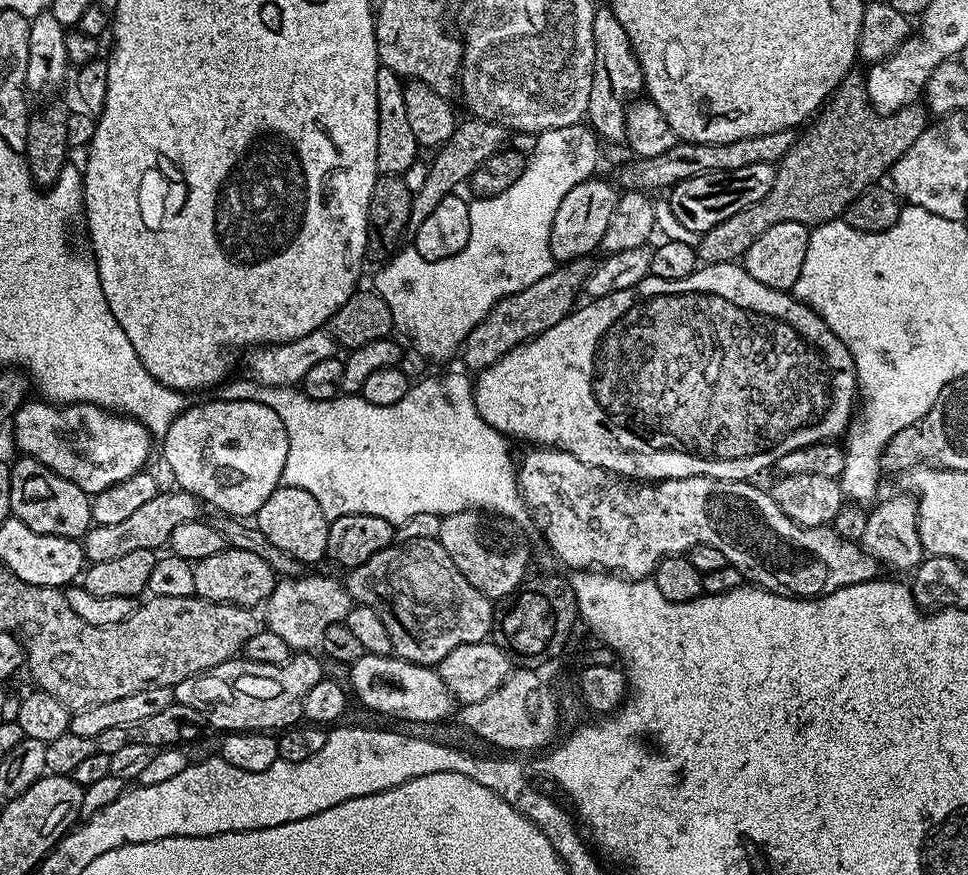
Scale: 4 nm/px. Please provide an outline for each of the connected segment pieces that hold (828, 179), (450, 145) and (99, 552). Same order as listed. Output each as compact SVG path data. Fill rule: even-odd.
M845 79L832 93L815 119L803 129L804 136L802 132L795 146L778 161L770 194L766 194L762 202L754 202L754 206L738 210L738 214L726 218L726 222L718 222L718 226L699 237L700 244L695 245L695 250L704 264L731 264L739 261L754 238L761 236L778 221L786 220L788 206L782 202L784 194L778 192L826 190L838 194L848 184L848 205L853 204L866 189L879 181L876 179L883 172L885 175L892 164L902 158L902 154L906 154L906 150L910 150L910 146L914 146L914 142L918 142L930 124L929 113L919 103L911 103L894 113L882 114L872 107L865 85L859 79L852 79Z
M461 119L449 140L435 149L433 156L436 157L433 158L432 165L430 163L427 165L422 187L412 194L407 227L409 233L416 233L418 226L426 222L426 218L438 207L438 202L442 202L442 198L453 195L459 189L456 188L459 184L467 185L474 170L478 170L478 166L482 166L486 158L490 158L505 147L504 139L507 138L509 129L501 121L467 119Z
M157 491L156 496L150 498L150 502L146 502L122 522L114 522L114 526L97 524L89 528L82 537L85 561L88 564L97 564L106 562L109 558L119 558L122 554L130 554L130 550L163 549L170 534L174 534L174 526L182 526L182 522L190 522L201 515L201 501L191 491L188 492Z

